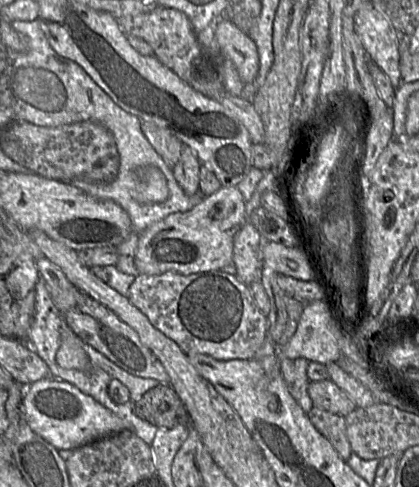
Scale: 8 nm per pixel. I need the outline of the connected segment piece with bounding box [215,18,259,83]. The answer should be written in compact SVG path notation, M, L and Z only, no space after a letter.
M228 18L219 21L215 35L221 56L232 62L244 83L252 82L259 71L255 42Z

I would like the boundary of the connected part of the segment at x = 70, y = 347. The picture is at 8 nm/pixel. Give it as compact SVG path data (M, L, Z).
M63 320L61 323L61 344L56 353L56 363L62 368L89 371L91 363L83 341Z

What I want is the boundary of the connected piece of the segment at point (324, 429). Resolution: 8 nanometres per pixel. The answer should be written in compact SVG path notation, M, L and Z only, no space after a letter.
M313 407L307 416L314 427L329 440L339 456L346 461L351 456L352 449L346 435L345 417L317 407Z

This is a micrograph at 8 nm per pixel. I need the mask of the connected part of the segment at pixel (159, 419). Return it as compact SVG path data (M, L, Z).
M160 383L145 392L139 400L132 402L132 411L157 428L190 427L190 418L183 402L168 384Z

